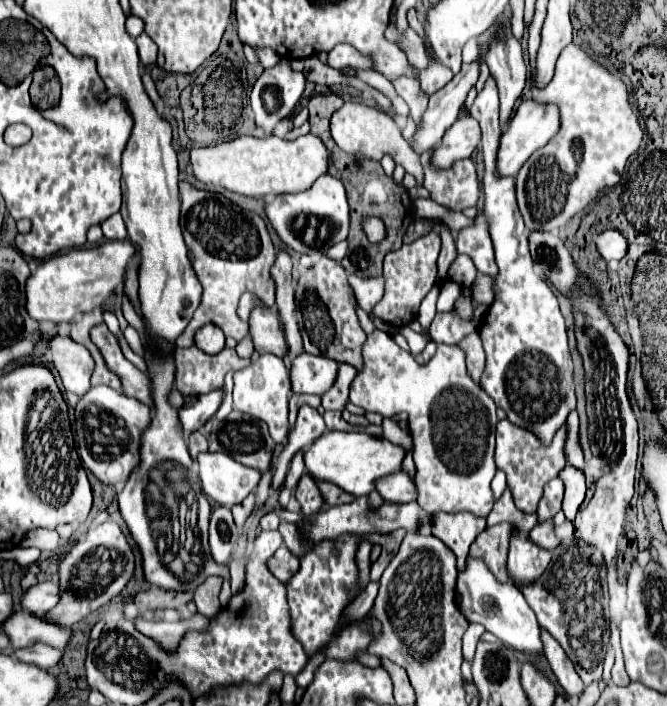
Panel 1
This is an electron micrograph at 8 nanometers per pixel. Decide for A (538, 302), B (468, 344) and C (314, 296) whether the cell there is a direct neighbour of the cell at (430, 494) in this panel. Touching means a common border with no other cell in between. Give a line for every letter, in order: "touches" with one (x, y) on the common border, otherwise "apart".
A: touches (488, 395)
B: touches (465, 365)
C: touches (361, 353)

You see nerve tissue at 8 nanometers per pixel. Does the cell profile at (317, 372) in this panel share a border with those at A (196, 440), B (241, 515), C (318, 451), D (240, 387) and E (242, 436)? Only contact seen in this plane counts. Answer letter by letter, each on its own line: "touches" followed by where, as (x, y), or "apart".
A: apart
B: apart
C: apart
D: touches (289, 380)
E: apart

